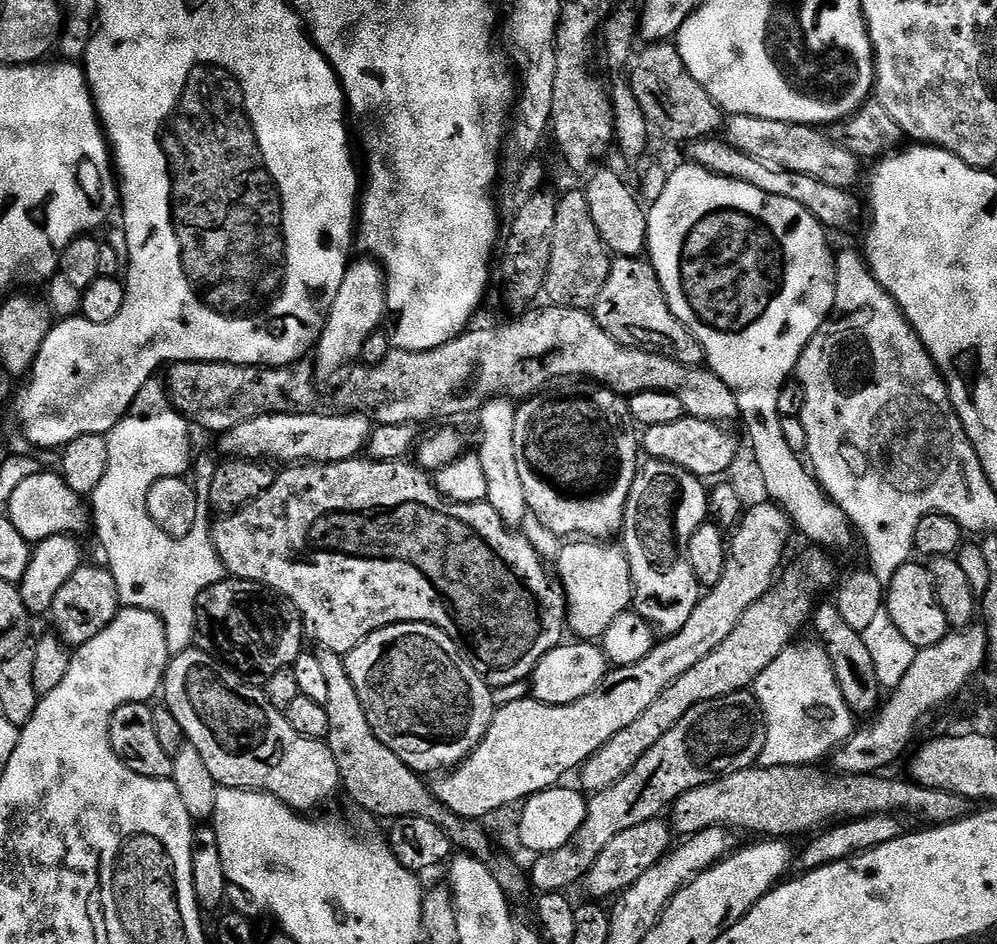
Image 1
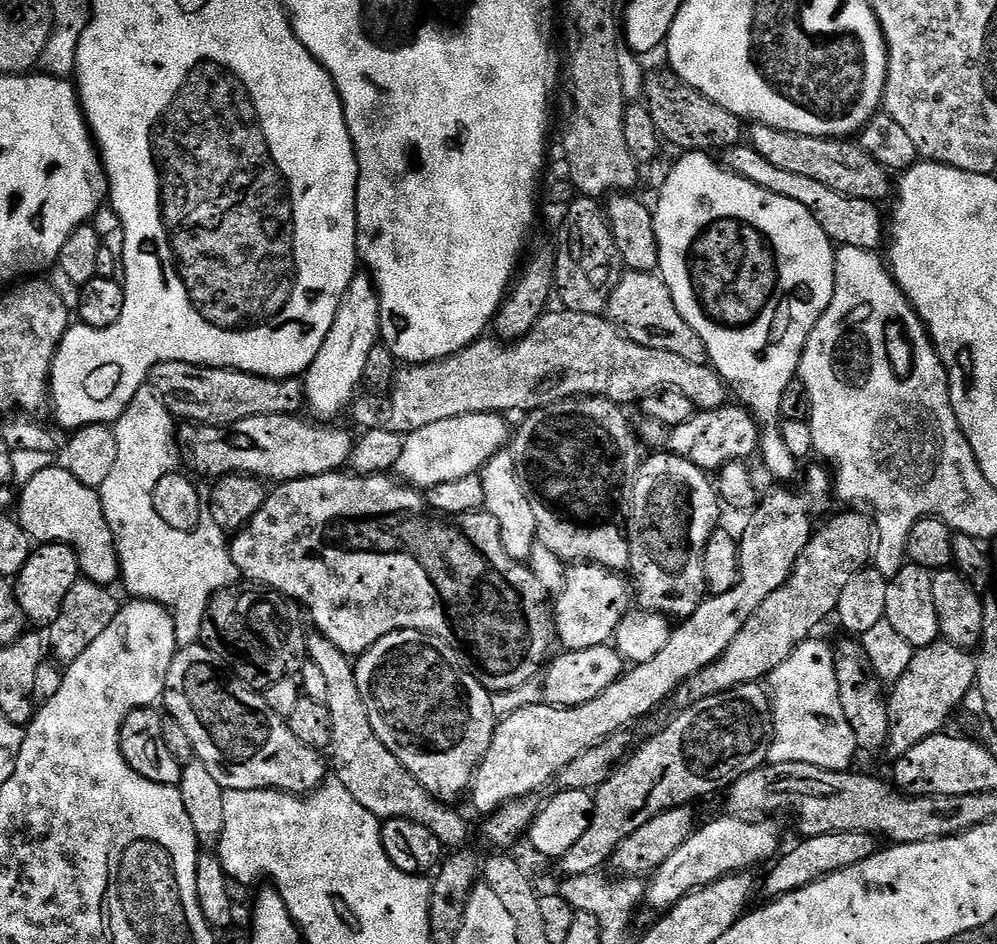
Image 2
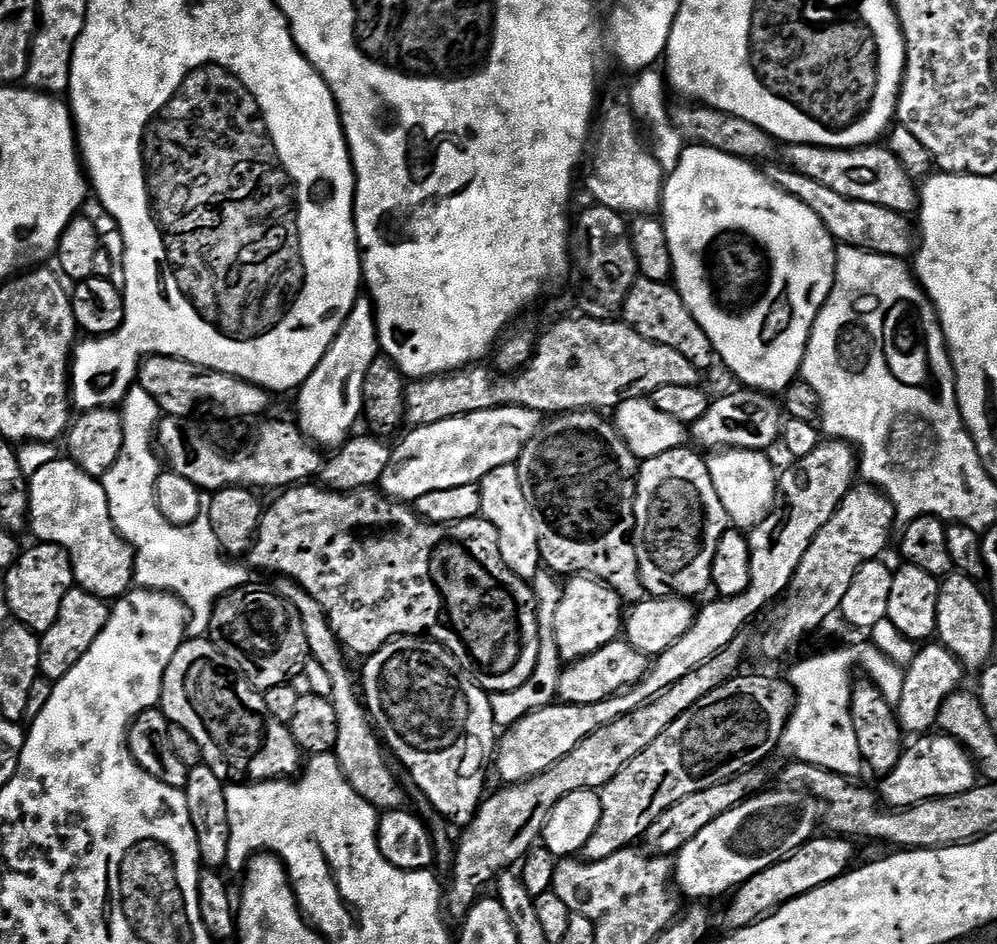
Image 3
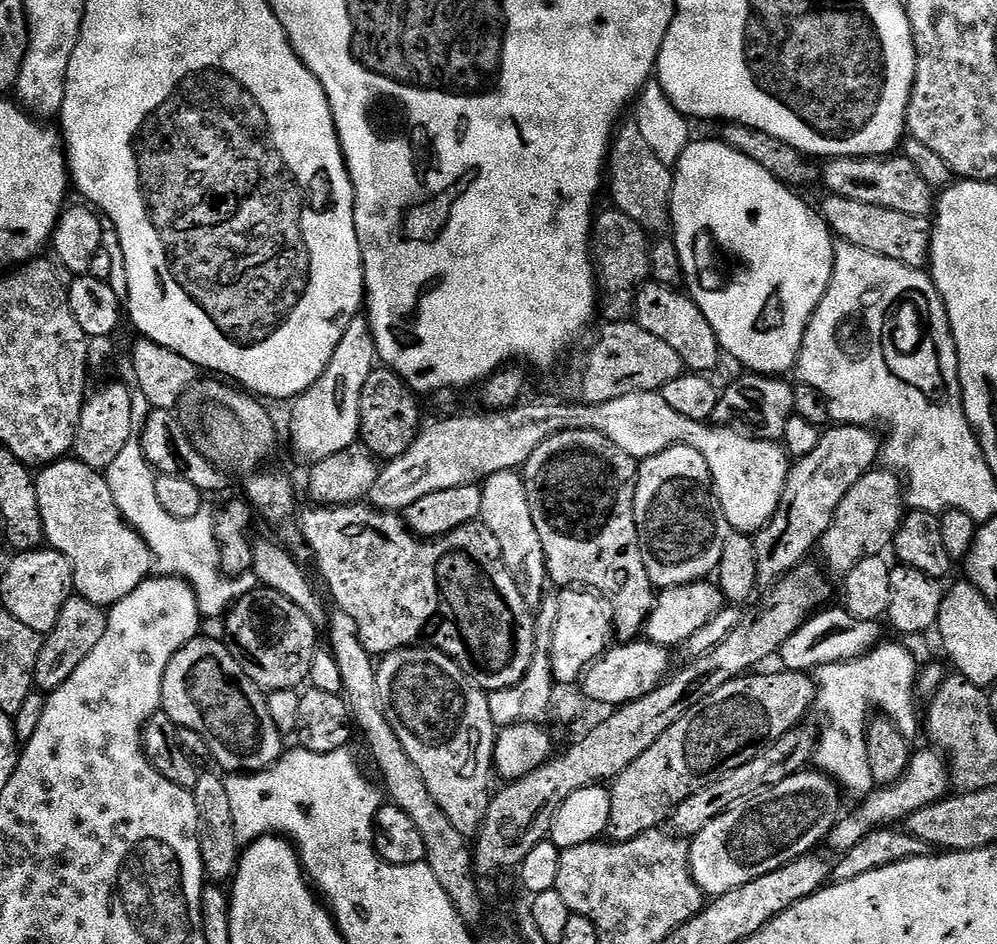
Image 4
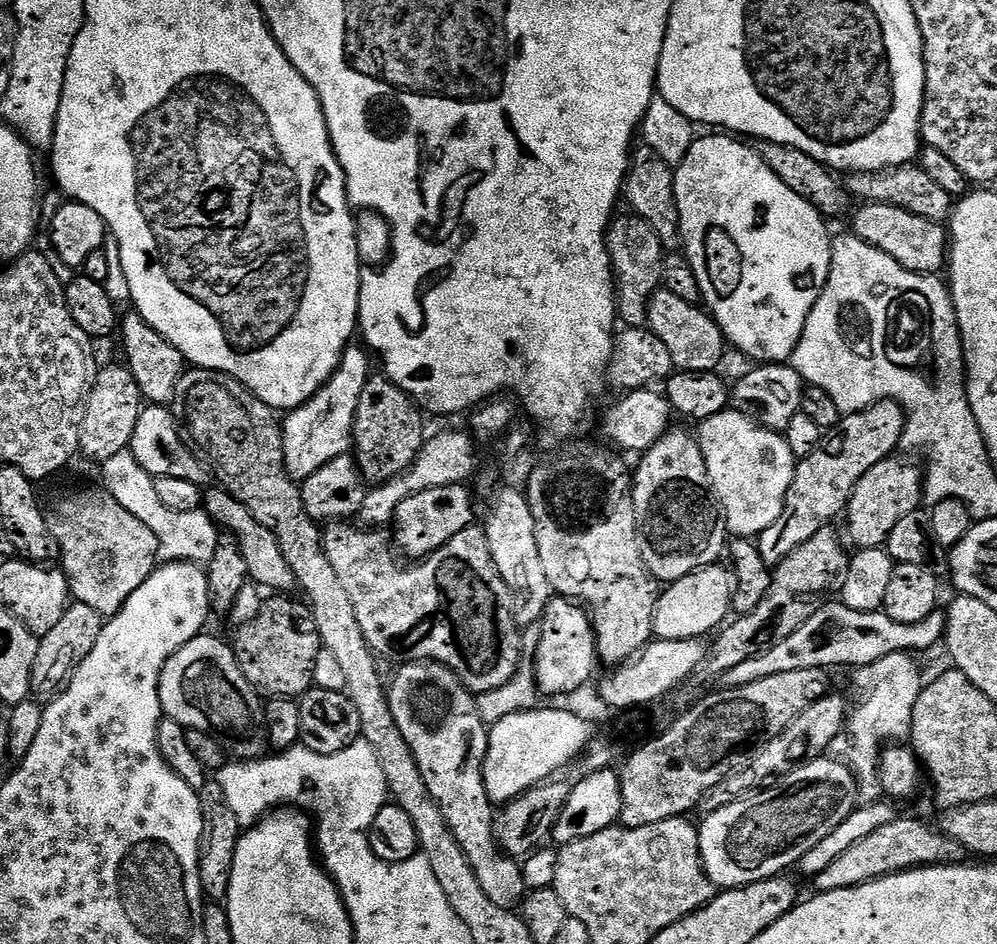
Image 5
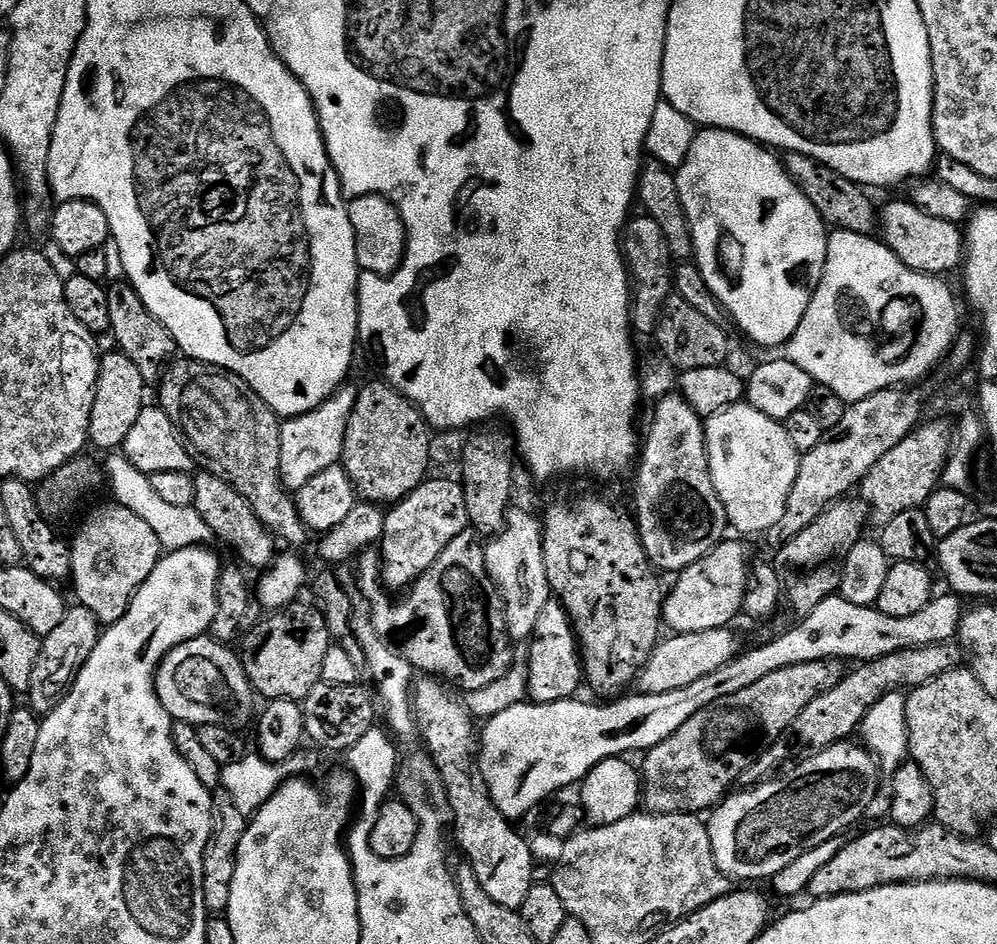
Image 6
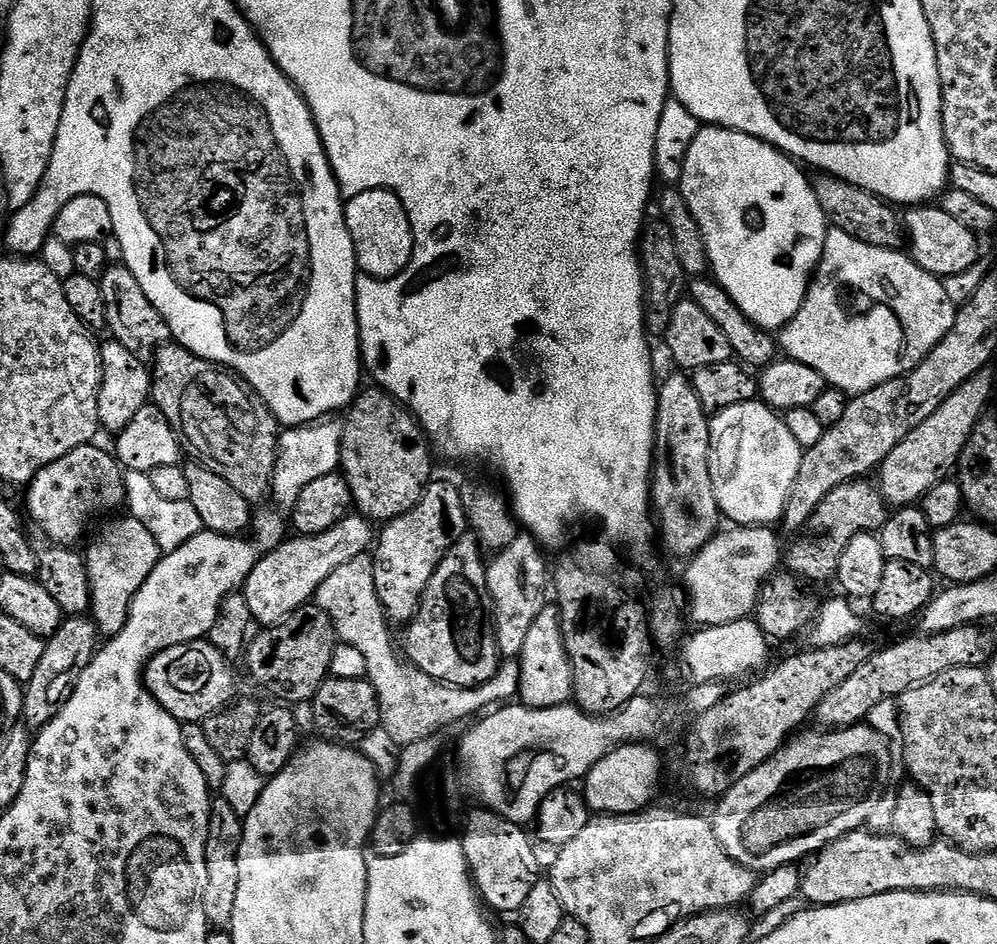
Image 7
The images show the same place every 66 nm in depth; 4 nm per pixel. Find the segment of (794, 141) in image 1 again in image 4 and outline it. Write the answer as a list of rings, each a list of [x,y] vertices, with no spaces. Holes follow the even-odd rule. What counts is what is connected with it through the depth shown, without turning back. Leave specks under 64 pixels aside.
[[[903,154],[891,156],[838,156],[823,161],[818,176],[833,196],[850,198],[853,202],[866,202],[866,206],[886,206],[886,210],[898,210],[898,214],[914,214],[914,218],[931,217],[934,212],[934,190],[922,174],[914,167],[914,162]]]

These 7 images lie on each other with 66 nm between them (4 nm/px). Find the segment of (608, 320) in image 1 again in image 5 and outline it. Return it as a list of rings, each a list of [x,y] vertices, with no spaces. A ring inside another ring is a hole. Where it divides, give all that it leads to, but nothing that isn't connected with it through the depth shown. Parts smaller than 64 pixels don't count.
[[[665,290],[655,292],[648,303],[648,322],[646,327],[655,336],[662,338],[662,343],[666,345],[666,350],[670,350],[673,369],[681,372],[716,372],[719,369],[719,364],[724,360],[724,348],[726,349],[724,331],[716,325],[715,320],[699,303],[691,304]]]

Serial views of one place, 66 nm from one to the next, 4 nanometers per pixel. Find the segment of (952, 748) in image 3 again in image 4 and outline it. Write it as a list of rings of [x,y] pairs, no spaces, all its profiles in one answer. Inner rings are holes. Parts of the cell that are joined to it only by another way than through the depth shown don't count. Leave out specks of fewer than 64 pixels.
[[[928,748],[922,749],[921,752],[920,749],[913,751],[906,774],[902,774],[898,782],[873,788],[871,794],[857,803],[860,805],[857,806],[856,812],[850,813],[849,816],[848,813],[841,815],[839,822],[830,830],[826,841],[829,853],[848,852],[853,846],[858,846],[858,842],[862,842],[862,838],[866,838],[866,834],[870,834],[874,829],[903,825],[910,818],[910,814],[918,814],[918,810],[949,795],[950,765],[939,751]]]

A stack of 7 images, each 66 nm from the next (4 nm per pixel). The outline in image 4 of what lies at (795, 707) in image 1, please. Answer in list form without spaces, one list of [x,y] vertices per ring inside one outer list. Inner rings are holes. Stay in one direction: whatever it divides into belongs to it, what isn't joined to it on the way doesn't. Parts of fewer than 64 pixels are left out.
[[[892,644],[888,652],[867,652],[856,660],[841,664],[827,664],[817,668],[816,703],[824,715],[824,729],[819,729],[814,764],[819,771],[835,778],[845,789],[848,788],[863,798],[877,787],[870,770],[870,758],[866,754],[866,721],[871,708],[880,708],[889,720],[895,720],[901,728],[911,730],[916,724],[916,677],[918,664],[912,661],[912,652],[900,644]]]

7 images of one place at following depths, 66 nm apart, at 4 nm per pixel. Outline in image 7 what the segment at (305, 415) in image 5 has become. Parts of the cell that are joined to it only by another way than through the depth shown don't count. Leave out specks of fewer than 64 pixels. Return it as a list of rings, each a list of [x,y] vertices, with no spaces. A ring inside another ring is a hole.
[[[336,418],[317,420],[315,424],[302,424],[299,428],[285,427],[280,433],[280,449],[272,475],[271,503],[276,503],[284,510],[291,510],[310,482],[326,478],[326,474],[337,471],[340,467],[343,433],[343,423]]]

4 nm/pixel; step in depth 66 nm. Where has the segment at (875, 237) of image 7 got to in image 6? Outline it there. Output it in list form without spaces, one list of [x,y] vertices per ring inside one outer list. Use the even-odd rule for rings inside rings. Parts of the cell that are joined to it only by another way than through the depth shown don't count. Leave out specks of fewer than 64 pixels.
[[[784,152],[782,163],[789,178],[796,183],[798,190],[802,190],[802,194],[806,194],[806,198],[810,198],[814,210],[818,210],[818,214],[829,229],[853,232],[863,236],[873,235],[877,231],[878,204],[876,208],[875,202],[867,196],[869,193],[861,185],[830,170],[830,166],[826,166],[806,154]]]

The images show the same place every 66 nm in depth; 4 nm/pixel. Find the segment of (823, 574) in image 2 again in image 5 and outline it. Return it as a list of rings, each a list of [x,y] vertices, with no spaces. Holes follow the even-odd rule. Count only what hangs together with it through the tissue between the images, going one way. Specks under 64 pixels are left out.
[[[900,455],[887,456],[882,462],[878,462],[878,466],[870,466],[870,470],[862,474],[858,486],[854,486],[846,509],[846,540],[851,547],[853,544],[853,549],[884,548],[890,538],[890,530],[894,530],[896,523],[921,507],[924,500],[925,469],[921,461],[919,464],[908,456]]]

